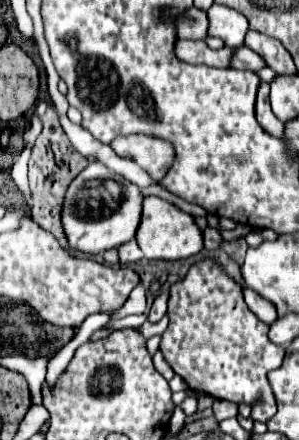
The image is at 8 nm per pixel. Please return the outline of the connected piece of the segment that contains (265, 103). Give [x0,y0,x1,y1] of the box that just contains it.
[256,83,282,137]

